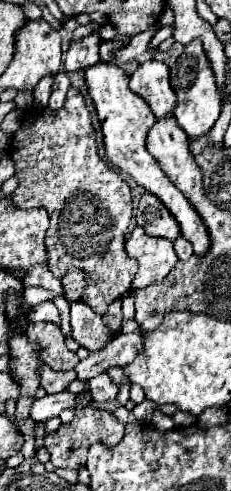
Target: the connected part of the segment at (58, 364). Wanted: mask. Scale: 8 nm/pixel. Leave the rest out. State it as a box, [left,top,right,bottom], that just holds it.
[28,322,80,372]

